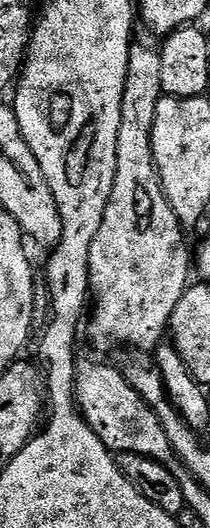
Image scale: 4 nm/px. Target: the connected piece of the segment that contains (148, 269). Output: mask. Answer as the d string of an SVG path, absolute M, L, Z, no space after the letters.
M144 33L141 39L133 38L128 49L114 189L98 237L90 245L88 262L88 285L94 300L90 311L93 341L133 343L140 353L155 352L165 342L174 309L190 286L188 266L194 263L193 252L188 252L184 240L186 228L170 209L154 161L154 117L162 97L162 57L155 41L151 34Z

